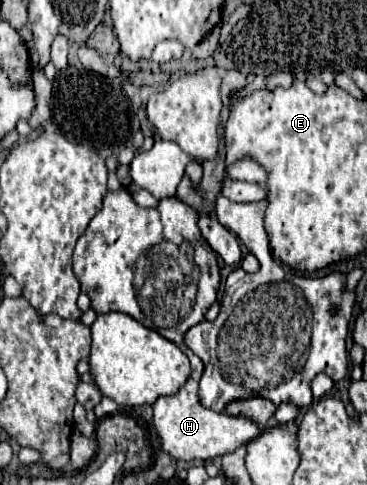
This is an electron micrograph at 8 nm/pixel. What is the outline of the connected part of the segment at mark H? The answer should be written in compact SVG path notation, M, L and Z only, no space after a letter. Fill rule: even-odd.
M192 377L178 389L178 393L170 397L160 397L154 403L154 427L162 441L162 449L182 461L194 461L194 459L206 461L222 457L224 453L248 445L250 441L260 437L262 431L268 429L268 425L258 425L256 421L244 415L232 417L204 407L198 397L198 381L194 381Z

